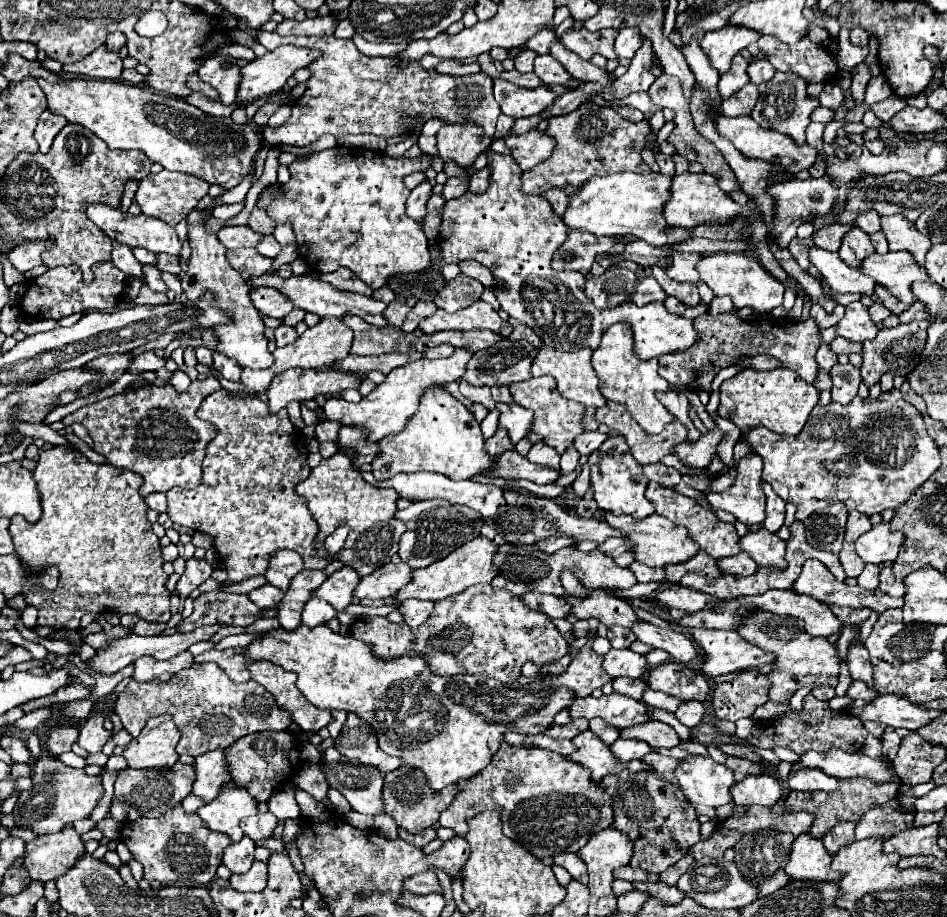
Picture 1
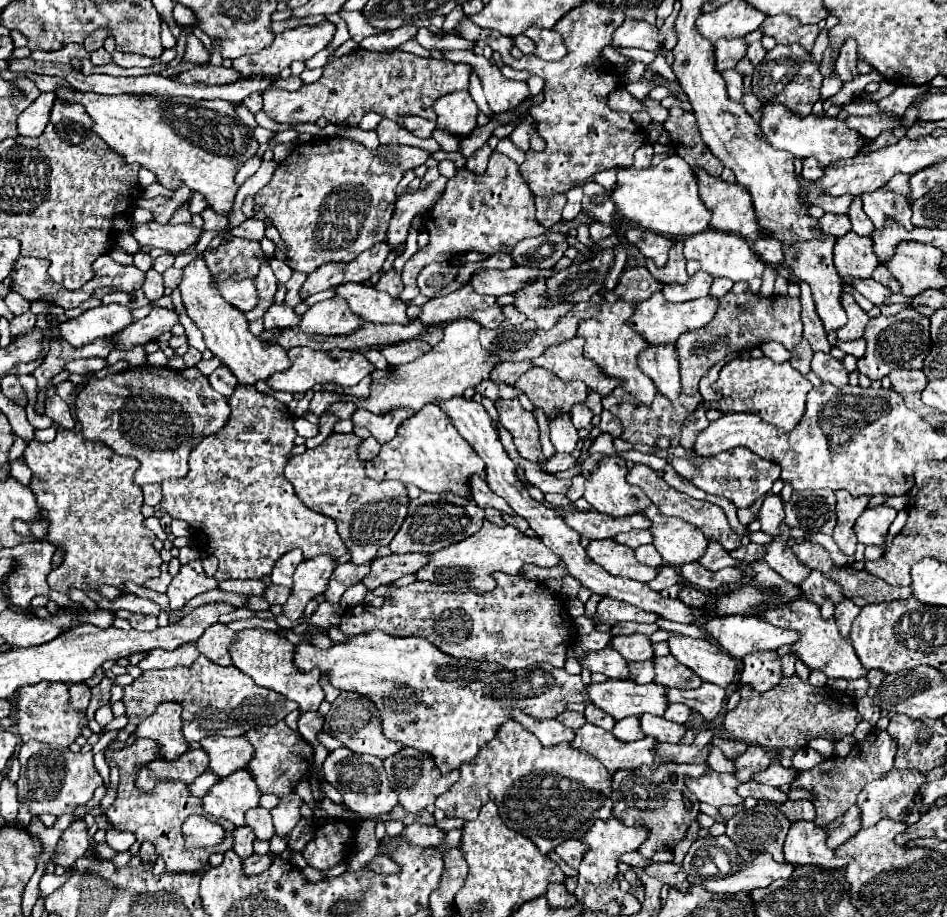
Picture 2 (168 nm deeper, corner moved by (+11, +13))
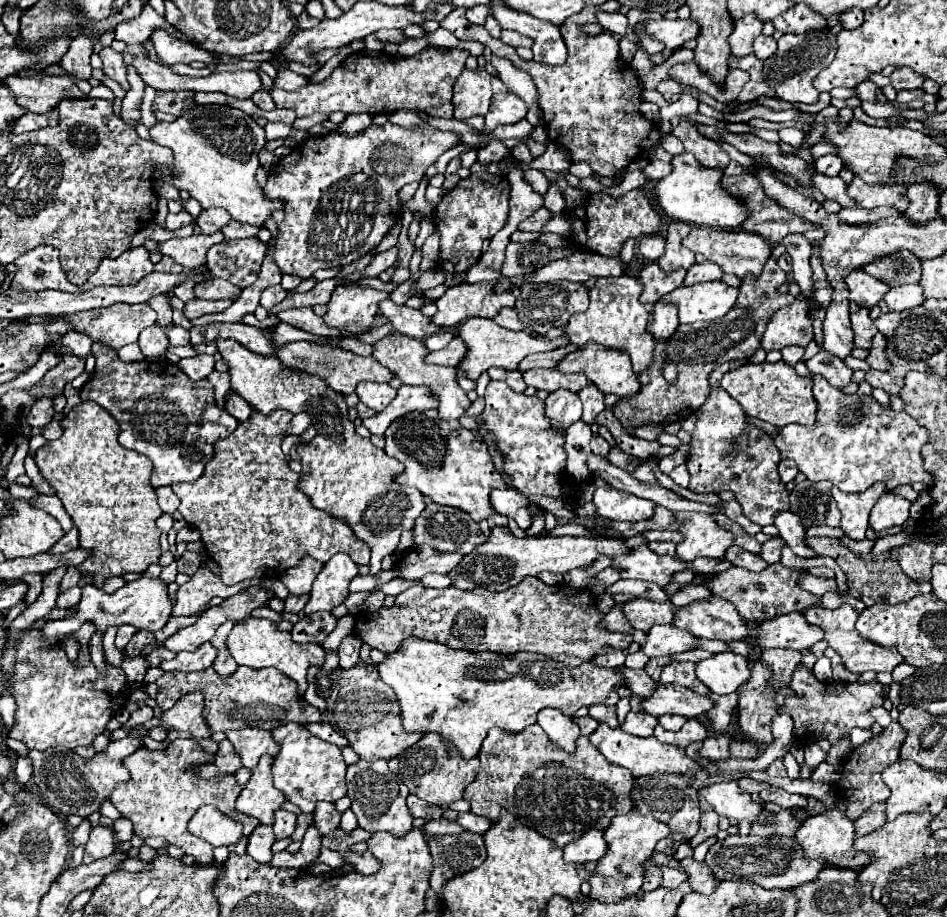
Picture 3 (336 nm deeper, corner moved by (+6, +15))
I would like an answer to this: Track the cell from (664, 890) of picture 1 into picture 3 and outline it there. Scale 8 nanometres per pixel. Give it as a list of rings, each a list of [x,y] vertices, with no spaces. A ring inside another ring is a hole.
[[[683,859],[683,861],[679,861],[679,865],[683,867],[687,881],[695,893],[709,895],[715,890],[718,881],[713,873],[709,873],[709,869],[705,869],[703,863],[699,863],[695,859]]]

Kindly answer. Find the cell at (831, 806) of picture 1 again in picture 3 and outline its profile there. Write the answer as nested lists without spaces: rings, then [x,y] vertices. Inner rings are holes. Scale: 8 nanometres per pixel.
[[[893,721],[889,727],[885,727],[879,735],[871,737],[867,743],[863,743],[861,747],[857,747],[849,757],[847,757],[847,773],[843,779],[849,781],[847,789],[843,787],[843,797],[847,799],[849,807],[845,811],[845,815],[855,821],[857,817],[861,817],[861,813],[865,809],[869,809],[873,803],[877,801],[885,801],[889,797],[889,787],[881,781],[881,773],[899,759],[899,747],[905,741],[905,729],[901,729],[901,725],[897,721]]]

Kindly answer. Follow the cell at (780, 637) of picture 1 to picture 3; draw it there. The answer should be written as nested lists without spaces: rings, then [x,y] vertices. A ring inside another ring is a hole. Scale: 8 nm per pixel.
[[[813,605],[809,609],[805,609],[805,619],[811,625],[817,625],[823,629],[825,633],[825,641],[831,649],[835,649],[841,655],[843,665],[851,671],[851,673],[865,673],[865,671],[893,671],[899,663],[901,663],[901,655],[897,655],[895,649],[881,649],[879,645],[873,645],[871,641],[865,641],[857,629],[855,629],[855,619],[857,619],[857,611],[851,605],[841,605],[839,609],[825,609],[821,605]]]

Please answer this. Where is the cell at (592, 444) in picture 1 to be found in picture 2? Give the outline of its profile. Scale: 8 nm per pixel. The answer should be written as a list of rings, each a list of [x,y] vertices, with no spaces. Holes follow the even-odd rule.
[[[578,403],[576,407],[572,407],[570,413],[572,413],[572,423],[574,423],[576,429],[586,427],[592,421],[592,417],[594,417],[594,413],[586,407],[586,403]]]

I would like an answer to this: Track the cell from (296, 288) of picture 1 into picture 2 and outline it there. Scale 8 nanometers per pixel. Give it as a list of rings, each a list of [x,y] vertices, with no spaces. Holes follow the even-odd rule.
[[[344,283],[336,287],[336,295],[346,299],[350,309],[370,323],[410,323],[406,315],[406,305],[400,299],[390,297],[388,293],[380,293],[374,287],[364,287],[360,283]]]

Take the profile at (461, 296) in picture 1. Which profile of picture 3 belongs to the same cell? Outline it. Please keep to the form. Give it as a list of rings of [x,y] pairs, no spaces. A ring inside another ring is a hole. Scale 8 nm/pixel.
[[[429,269],[429,271],[421,273],[421,277],[417,281],[417,287],[421,291],[425,291],[425,289],[431,289],[431,287],[437,287],[437,285],[445,283],[445,279],[447,279],[445,271],[441,271],[441,269]]]

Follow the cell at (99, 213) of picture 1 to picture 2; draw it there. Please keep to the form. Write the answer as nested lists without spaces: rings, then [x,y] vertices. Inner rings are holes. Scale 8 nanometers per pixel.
[[[146,223],[136,225],[134,239],[140,245],[148,245],[152,249],[164,249],[166,253],[178,255],[192,247],[200,239],[202,231],[194,225],[162,225],[162,223]]]

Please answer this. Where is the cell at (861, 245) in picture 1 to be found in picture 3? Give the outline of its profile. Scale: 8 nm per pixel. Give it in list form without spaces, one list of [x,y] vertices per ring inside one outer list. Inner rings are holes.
[[[853,269],[847,279],[845,279],[849,291],[851,291],[851,301],[859,303],[861,307],[873,307],[881,301],[885,291],[889,289],[885,283],[879,283],[875,277],[867,275],[863,269]]]

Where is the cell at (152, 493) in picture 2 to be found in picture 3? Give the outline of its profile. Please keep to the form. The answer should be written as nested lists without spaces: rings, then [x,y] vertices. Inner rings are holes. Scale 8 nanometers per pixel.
[[[157,487],[155,493],[159,497],[159,505],[161,505],[161,511],[163,513],[173,513],[177,509],[179,501],[177,501],[175,493],[171,491],[171,487]]]

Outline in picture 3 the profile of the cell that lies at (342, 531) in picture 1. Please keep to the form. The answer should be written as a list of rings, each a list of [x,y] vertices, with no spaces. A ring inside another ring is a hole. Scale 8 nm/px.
[[[275,409],[269,415],[253,411],[247,421],[241,421],[239,427],[227,437],[219,439],[213,449],[211,461],[205,465],[203,475],[191,483],[173,483],[173,493],[179,497],[179,513],[189,527],[199,529],[205,551],[211,559],[221,565],[221,579],[225,585],[235,585],[241,581],[277,577],[285,569],[297,565],[297,561],[307,553],[313,559],[325,563],[335,553],[347,553],[357,565],[369,563],[369,547],[351,535],[351,529],[345,521],[327,515],[311,505],[311,501],[299,493],[297,481],[299,475],[293,473],[287,465],[287,459],[281,451],[281,441],[287,437],[289,423],[293,413],[285,409]]]

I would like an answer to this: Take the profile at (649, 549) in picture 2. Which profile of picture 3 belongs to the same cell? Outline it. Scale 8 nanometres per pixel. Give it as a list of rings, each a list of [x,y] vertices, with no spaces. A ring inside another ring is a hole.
[[[653,541],[649,543],[649,549],[655,551],[657,555],[675,555],[675,543],[673,541]]]

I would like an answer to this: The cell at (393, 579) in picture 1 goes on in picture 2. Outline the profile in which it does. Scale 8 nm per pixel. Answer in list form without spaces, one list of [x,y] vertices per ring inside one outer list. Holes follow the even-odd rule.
[[[406,553],[406,555],[388,555],[384,559],[374,559],[370,563],[372,571],[362,581],[368,589],[376,589],[378,585],[390,585],[404,575],[416,573],[420,567],[428,565],[428,555],[424,553]]]

